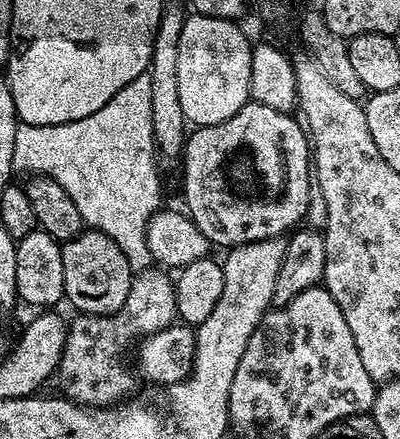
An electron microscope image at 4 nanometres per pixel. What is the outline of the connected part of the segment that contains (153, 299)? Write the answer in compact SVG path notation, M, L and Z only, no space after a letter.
M161 268L134 273L131 292L127 292L127 300L123 300L119 312L78 313L77 319L68 323L66 344L55 378L61 381L60 393L69 401L78 406L115 406L132 395L129 393L133 390L133 374L125 367L125 353L149 335L174 325L177 318L175 282L165 274L168 273Z

